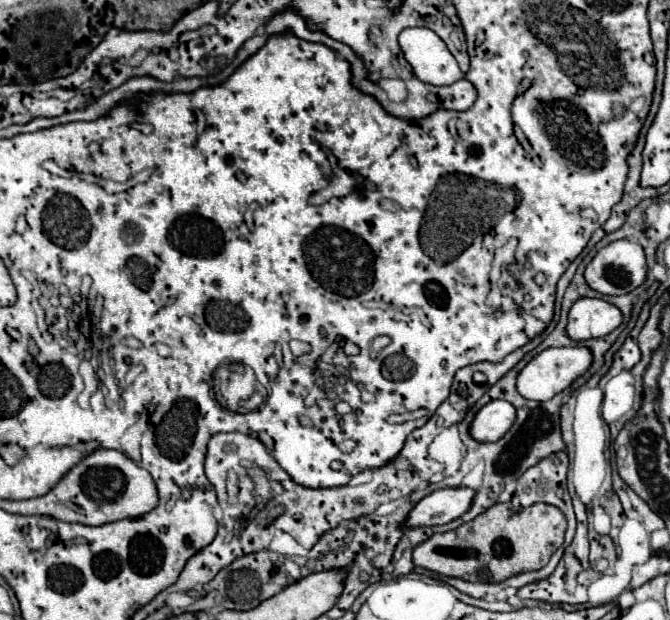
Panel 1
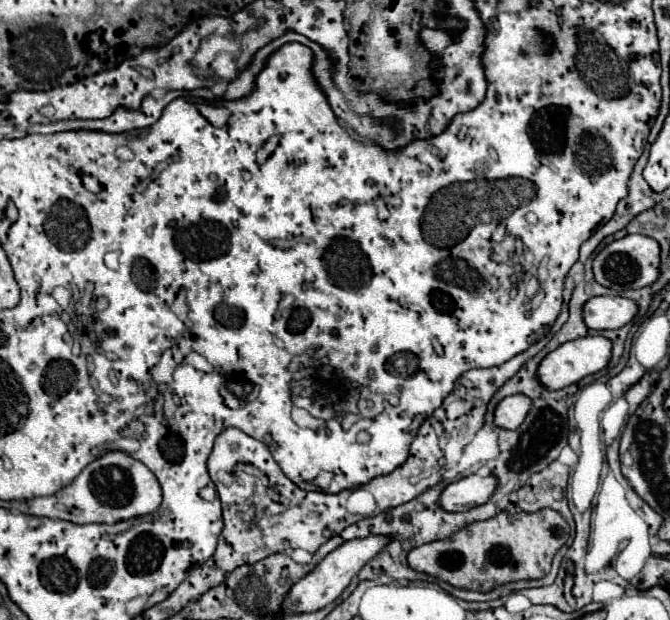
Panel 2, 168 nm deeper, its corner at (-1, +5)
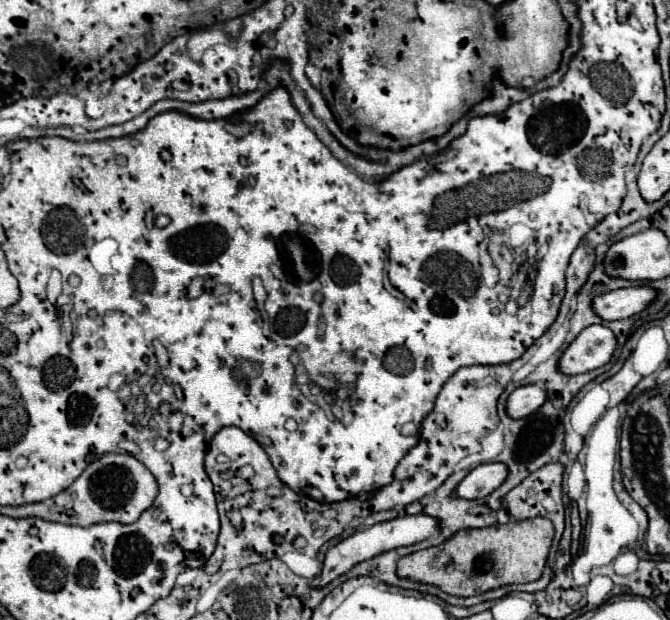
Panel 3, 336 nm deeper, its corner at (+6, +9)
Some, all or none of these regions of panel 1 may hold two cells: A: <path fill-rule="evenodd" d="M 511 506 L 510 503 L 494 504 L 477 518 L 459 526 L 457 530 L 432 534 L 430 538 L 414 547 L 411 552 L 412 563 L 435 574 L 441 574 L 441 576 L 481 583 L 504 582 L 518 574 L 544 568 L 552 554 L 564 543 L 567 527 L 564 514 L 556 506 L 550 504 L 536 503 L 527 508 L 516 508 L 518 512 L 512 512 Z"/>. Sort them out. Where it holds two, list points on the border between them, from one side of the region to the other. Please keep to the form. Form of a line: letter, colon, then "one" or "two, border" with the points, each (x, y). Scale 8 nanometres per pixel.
A: one

